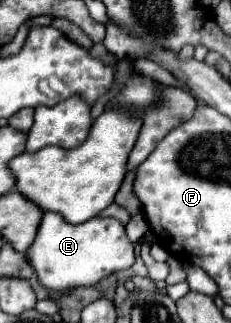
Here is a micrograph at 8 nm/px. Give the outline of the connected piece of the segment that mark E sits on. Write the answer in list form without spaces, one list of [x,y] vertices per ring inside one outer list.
[[[45,213],[31,247],[25,253],[29,265],[37,273],[39,285],[49,291],[71,291],[77,287],[93,287],[101,279],[129,269],[135,263],[133,243],[125,235],[125,227],[115,219],[85,221],[81,225],[67,223],[59,213]]]

